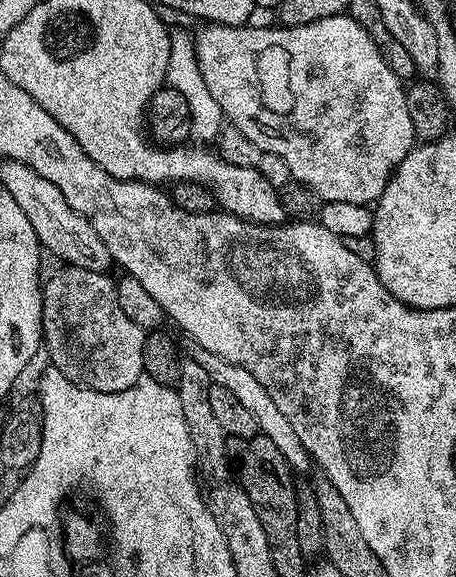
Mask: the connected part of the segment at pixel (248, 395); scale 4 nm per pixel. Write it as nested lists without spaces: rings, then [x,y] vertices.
[[[198,347],[192,348],[192,350],[192,353],[189,353],[190,360],[201,363],[201,367],[205,367],[205,371],[209,371],[212,385],[226,387],[252,413],[259,433],[268,437],[272,441],[273,447],[277,447],[277,451],[281,451],[281,455],[285,455],[285,463],[289,463],[291,472],[296,475],[307,475],[307,472],[313,469],[313,458],[308,453],[305,443],[301,443],[297,431],[293,431],[289,419],[285,419],[285,414],[278,409],[277,403],[273,403],[269,391],[265,391],[265,387],[261,387],[261,383],[257,383],[257,379],[253,379],[253,375],[249,375],[249,371],[245,371],[245,367],[237,367],[233,363],[221,359],[221,355],[213,355],[213,351],[205,351]]]

